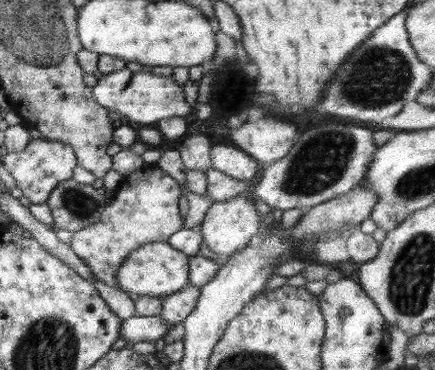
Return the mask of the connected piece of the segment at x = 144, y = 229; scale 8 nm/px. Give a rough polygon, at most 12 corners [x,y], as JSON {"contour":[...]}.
{"contour":[[155,166],[123,178],[72,251],[125,292],[128,254],[184,228],[179,183]]}

